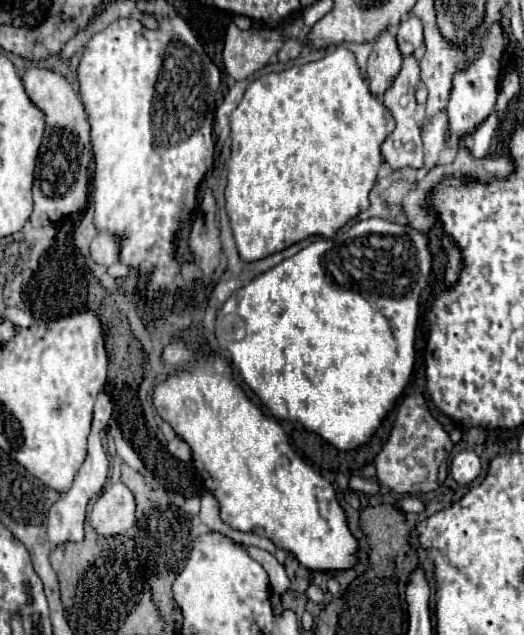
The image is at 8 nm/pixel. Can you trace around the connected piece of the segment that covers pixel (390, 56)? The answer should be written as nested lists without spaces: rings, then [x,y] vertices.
[[[388,29],[376,39],[374,49],[368,57],[368,79],[372,95],[382,95],[394,81],[402,65],[402,53],[398,49],[394,33]]]

